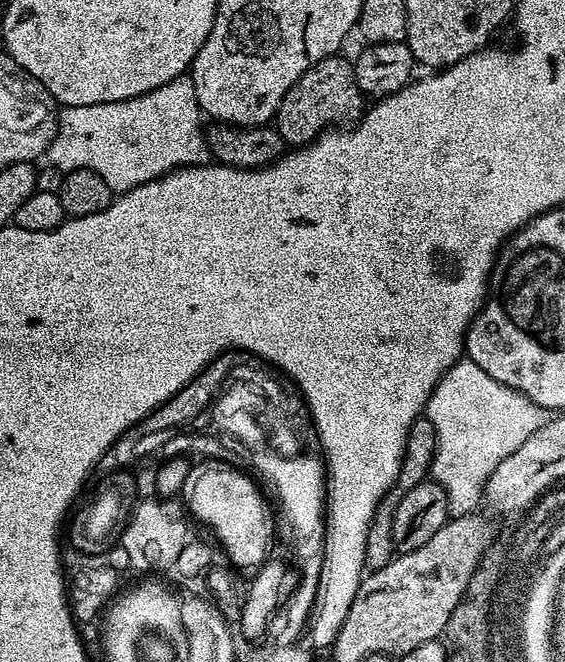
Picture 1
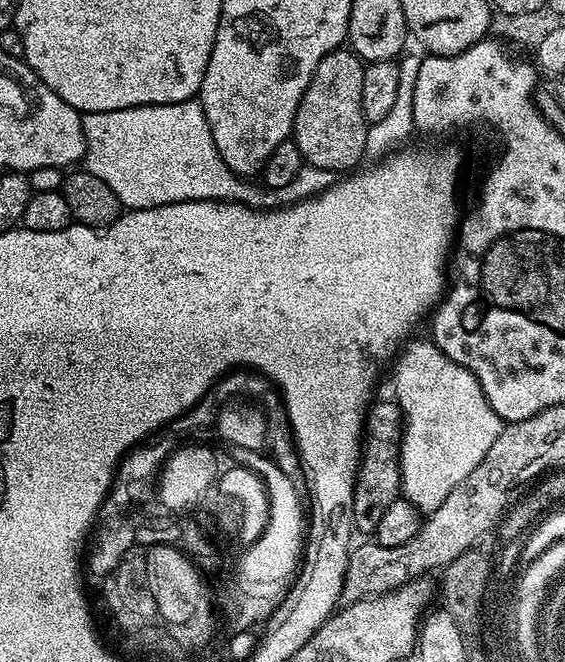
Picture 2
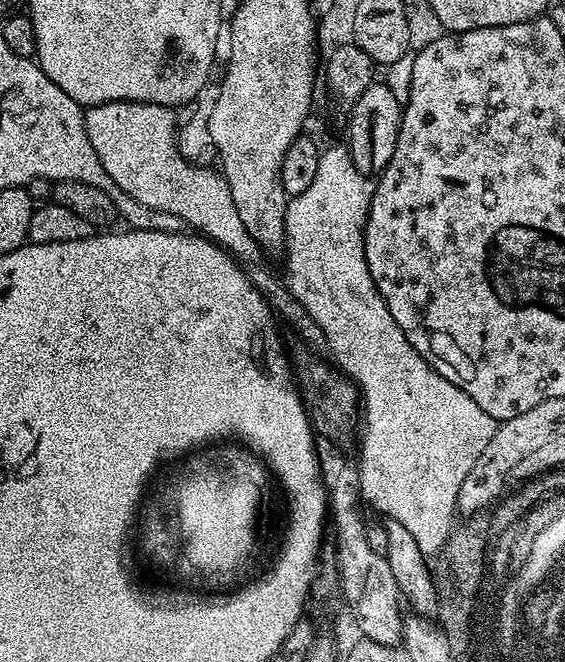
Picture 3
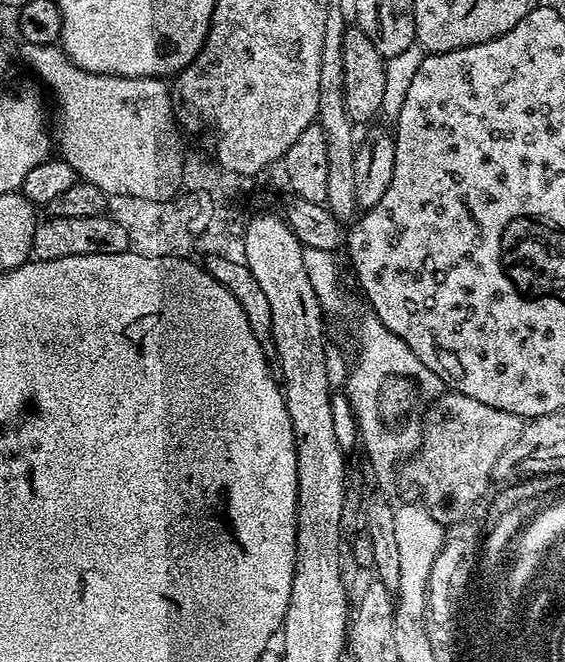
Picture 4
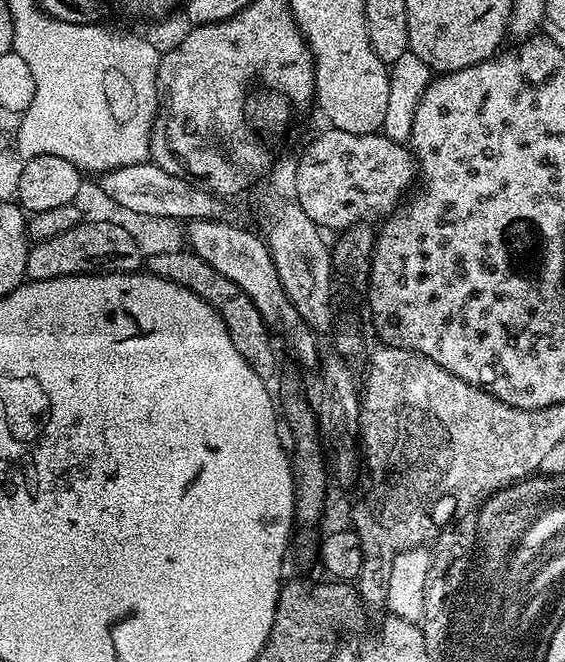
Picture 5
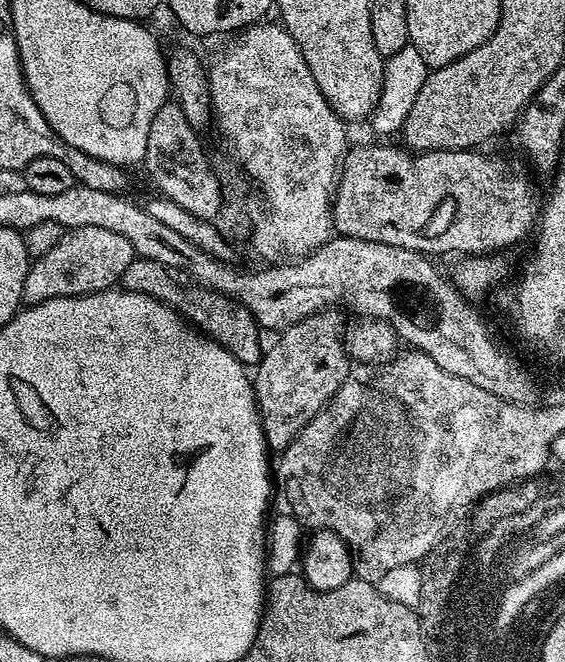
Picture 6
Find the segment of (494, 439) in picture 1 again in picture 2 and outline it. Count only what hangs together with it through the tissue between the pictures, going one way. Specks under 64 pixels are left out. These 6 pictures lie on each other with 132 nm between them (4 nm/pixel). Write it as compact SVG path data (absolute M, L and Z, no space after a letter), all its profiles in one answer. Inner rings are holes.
M431 339L415 340L405 343L402 351L394 360L394 365L396 364L396 393L394 393L394 399L404 414L404 439L400 442L400 487L403 499L411 502L420 513L430 514L434 510L438 510L438 506L442 506L442 502L446 502L446 494L450 494L450 490L454 490L454 486L458 486L458 482L465 480L470 474L470 470L474 470L474 466L478 466L478 462L482 462L482 458L486 458L486 450L490 450L490 446L494 446L494 438L498 438L502 421L500 416L494 414L494 410L486 402L486 398L482 394L482 386L478 386L478 382L474 378L474 374L470 374L470 370L466 370L450 358L446 358L446 354L442 354L440 347L432 343Z

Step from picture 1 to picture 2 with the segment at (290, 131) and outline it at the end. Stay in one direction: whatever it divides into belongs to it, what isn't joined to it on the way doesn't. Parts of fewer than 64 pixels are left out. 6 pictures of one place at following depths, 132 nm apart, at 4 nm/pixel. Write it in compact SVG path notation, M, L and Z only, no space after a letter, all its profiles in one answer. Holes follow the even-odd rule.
M344 46L326 54L326 58L318 62L318 70L314 70L302 94L292 127L291 139L296 141L305 164L312 164L315 168L321 168L333 174L348 174L359 165L356 164L359 160L365 159L367 130L370 125L362 110L362 78L365 67L365 61Z

